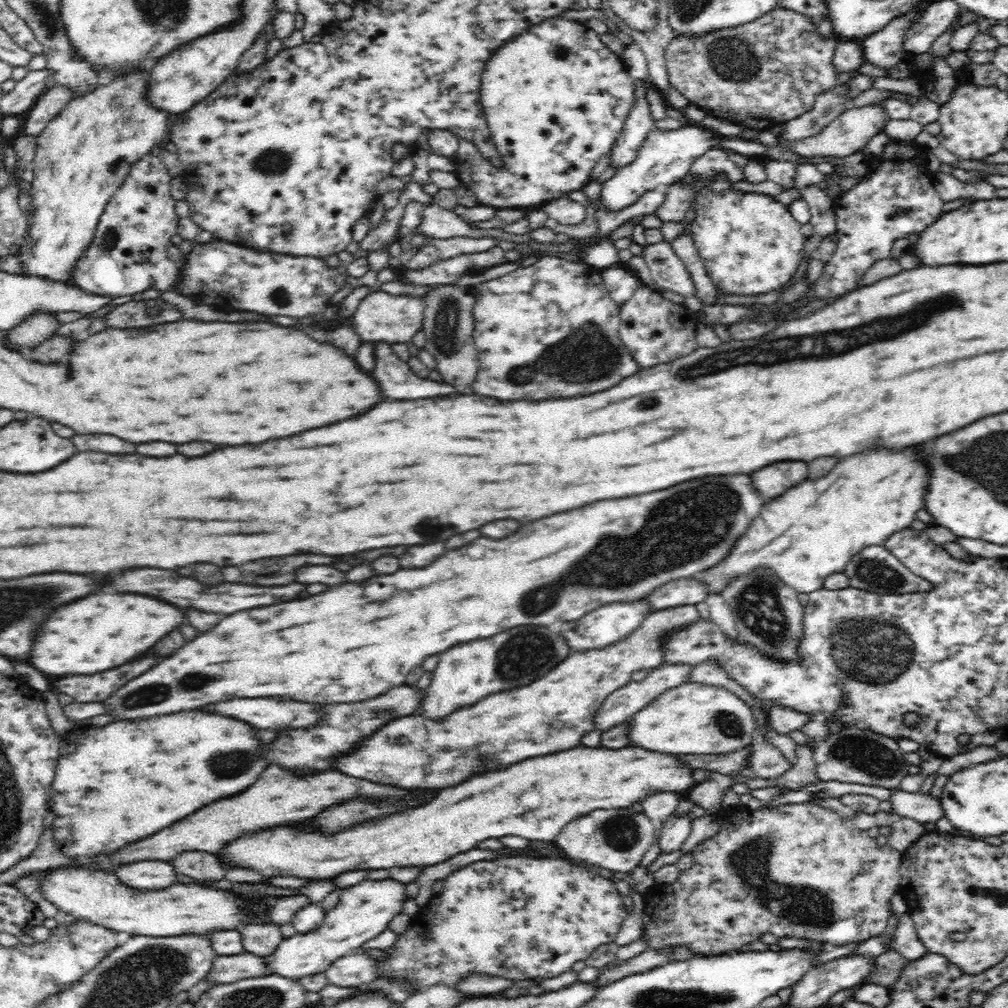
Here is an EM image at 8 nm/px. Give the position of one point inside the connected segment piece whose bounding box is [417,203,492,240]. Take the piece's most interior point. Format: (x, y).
(437, 222)

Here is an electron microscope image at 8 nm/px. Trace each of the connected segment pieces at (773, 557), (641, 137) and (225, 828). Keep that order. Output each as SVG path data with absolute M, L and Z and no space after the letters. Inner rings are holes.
M878 450L864 456L846 458L838 462L838 466L818 482L802 482L800 486L788 490L788 494L784 494L782 498L768 502L762 508L760 518L754 520L748 534L738 542L736 552L732 552L724 564L706 572L704 580L708 582L712 592L718 592L726 586L730 576L750 572L756 566L768 566L776 574L780 574L780 578L798 594L821 590L824 578L834 572L843 572L849 558L854 554L866 546L881 545L892 533L910 526L916 510L922 508L922 494L926 486L928 476L918 462L918 456L906 458L904 454Z
M636 79L636 105L625 121L624 129L612 147L609 166L613 169L622 169L634 162L650 129L655 127L648 101L644 98L643 81Z
M274 763L264 770L264 774L242 794L238 794L236 798L224 798L220 802L214 802L202 810L198 810L196 814L190 814L188 818L140 840L134 844L124 846L122 850L116 852L108 852L108 854L95 854L89 857L75 857L74 860L58 866L58 868L46 868L46 870L28 871L20 878L16 878L11 882L13 888L21 892L30 902L33 902L40 909L45 918L54 917L58 912L58 907L50 902L42 886L44 886L44 878L52 871L60 871L63 869L88 869L88 871L114 872L118 866L124 864L132 864L132 862L142 862L142 860L156 860L156 862L172 862L176 858L176 854L188 852L188 850L200 850L200 852L208 852L208 854L218 854L220 850L224 850L228 844L232 844L234 840L238 840L240 836L248 836L248 834L256 834L262 832L266 828L274 828L274 826L284 826L284 824L292 824L292 822L300 822L312 814L318 814L324 806L330 806L334 802L342 802L348 800L352 796L402 796L406 790L396 790L396 788L388 788L388 786L378 786L372 782L364 782L364 780L356 780L356 778L348 778L344 774L332 772L332 770L324 770L324 772L316 772L316 774L308 774L308 776L298 776L294 770L288 770L284 766L278 766Z

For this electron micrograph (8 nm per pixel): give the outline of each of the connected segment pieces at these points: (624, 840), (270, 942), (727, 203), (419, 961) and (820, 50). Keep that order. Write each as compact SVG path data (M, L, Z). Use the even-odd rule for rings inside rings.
M594 810L590 816L578 818L576 822L568 824L566 830L558 835L556 842L563 848L563 852L572 859L586 861L601 869L613 873L627 874L639 868L644 854L656 842L656 828L652 821L643 813L633 810L622 812L620 810Z
M246 926L246 928L240 928L240 934L242 934L244 952L250 952L256 956L272 954L282 942L282 934L278 926Z
M717 177L708 188L702 188L702 192L692 202L692 208L696 209L696 217L691 222L690 232L698 248L698 252L704 261L706 274L721 294L732 294L732 296L762 296L762 294L768 294L768 292L776 292L776 290L784 288L794 278L794 274L798 272L802 259L805 257L805 242L807 238L800 232L802 225L791 215L789 208L777 201L775 197L765 193L732 191L729 187L731 183L726 181L724 177Z
M522 855L516 857L498 857L494 860L474 862L465 868L460 868L460 870L452 872L448 878L444 878L444 890L436 894L436 898L432 898L422 908L422 916L412 920L408 933L404 932L404 934L398 935L396 944L391 949L386 950L388 960L378 960L380 974L384 974L384 977L388 977L388 974L390 974L390 976L394 976L396 979L404 978L404 980L400 981L408 979L408 981L412 981L418 988L425 988L436 983L442 983L455 988L457 980L472 971L510 980L554 978L558 974L570 971L570 967L574 962L578 962L578 960L585 961L598 946L614 942L628 914L626 907L624 907L623 896L620 895L614 884L614 881L593 874L593 872L580 866L574 866L571 862L552 859L550 857Z
M784 8L770 9L754 22L716 30L700 40L678 36L664 48L664 59L670 85L682 92L690 103L714 116L755 131L769 130L778 124L786 124L812 111L816 98L837 86L836 69L832 57L840 40L823 38L815 24L803 14Z

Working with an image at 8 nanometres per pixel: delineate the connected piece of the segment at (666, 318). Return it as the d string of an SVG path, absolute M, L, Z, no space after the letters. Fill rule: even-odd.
M644 284L638 287L632 298L620 306L620 339L632 353L640 368L672 362L692 354L698 348L694 332L696 322L686 304L675 304L662 297L659 291L652 291Z

